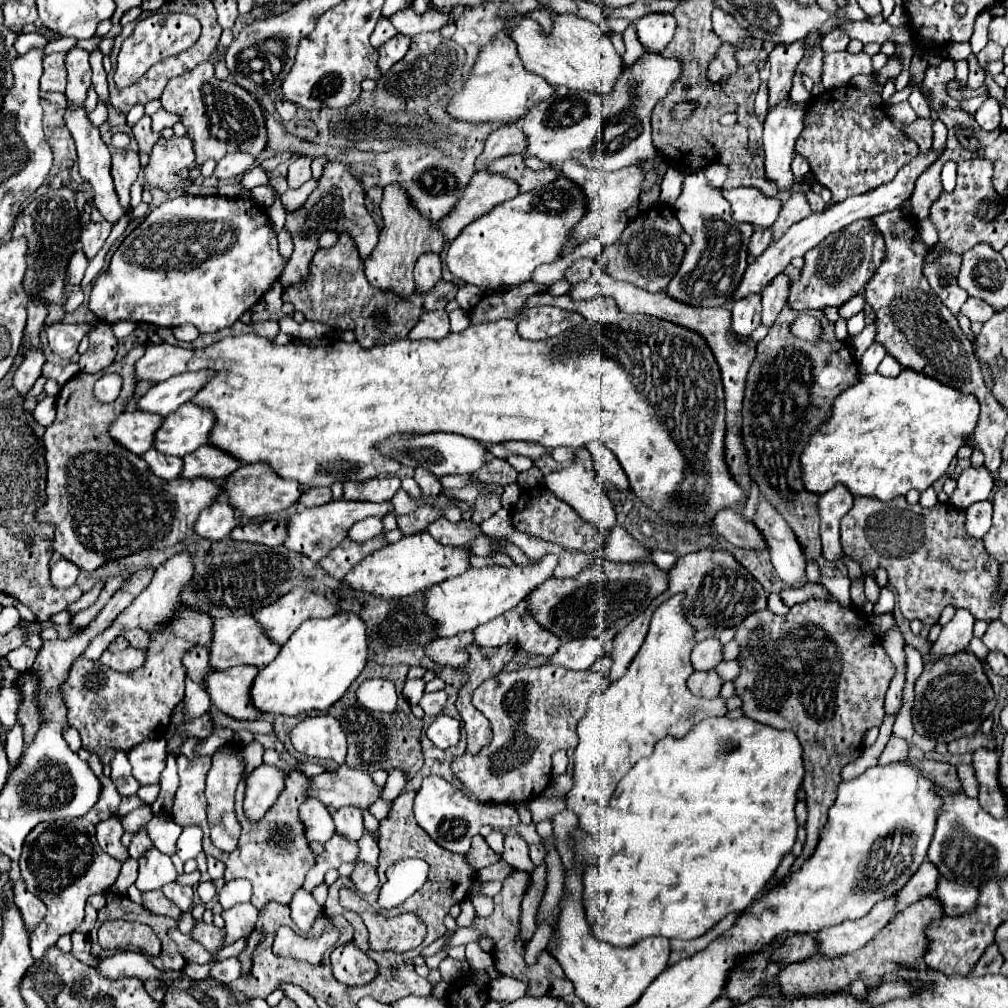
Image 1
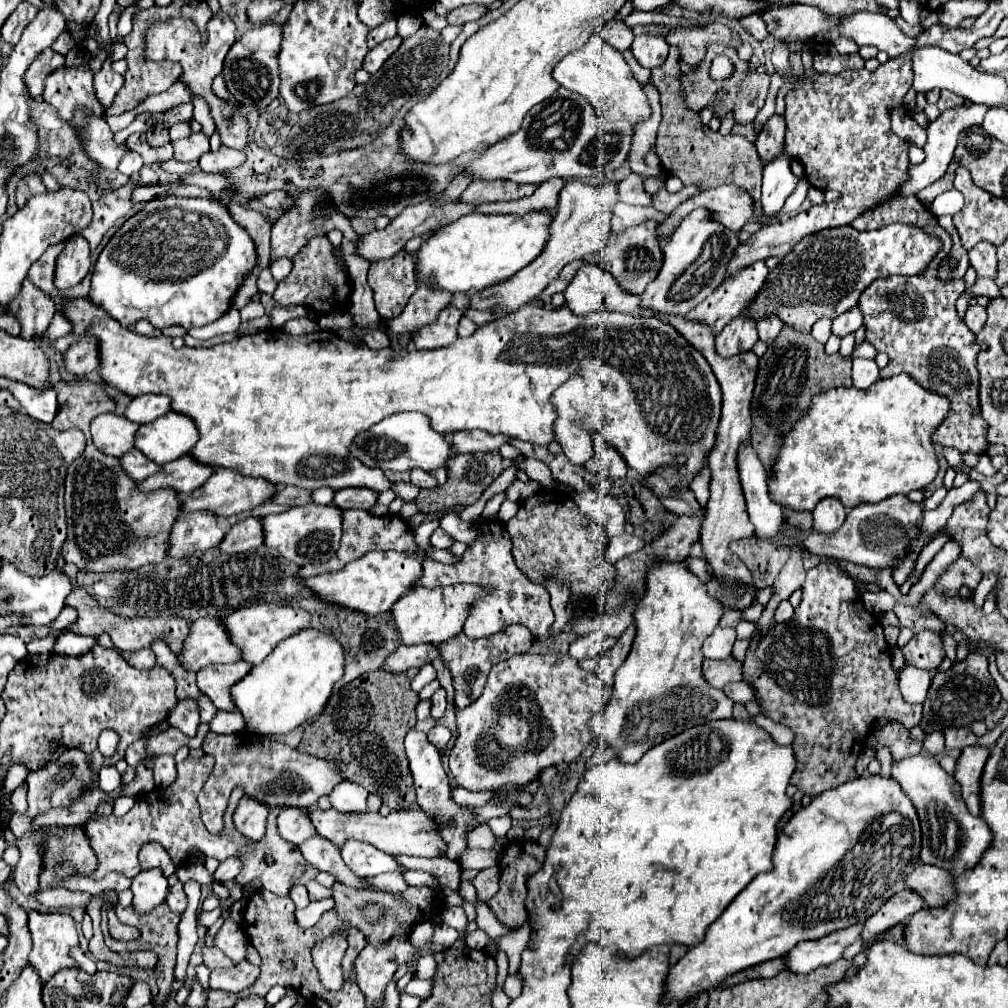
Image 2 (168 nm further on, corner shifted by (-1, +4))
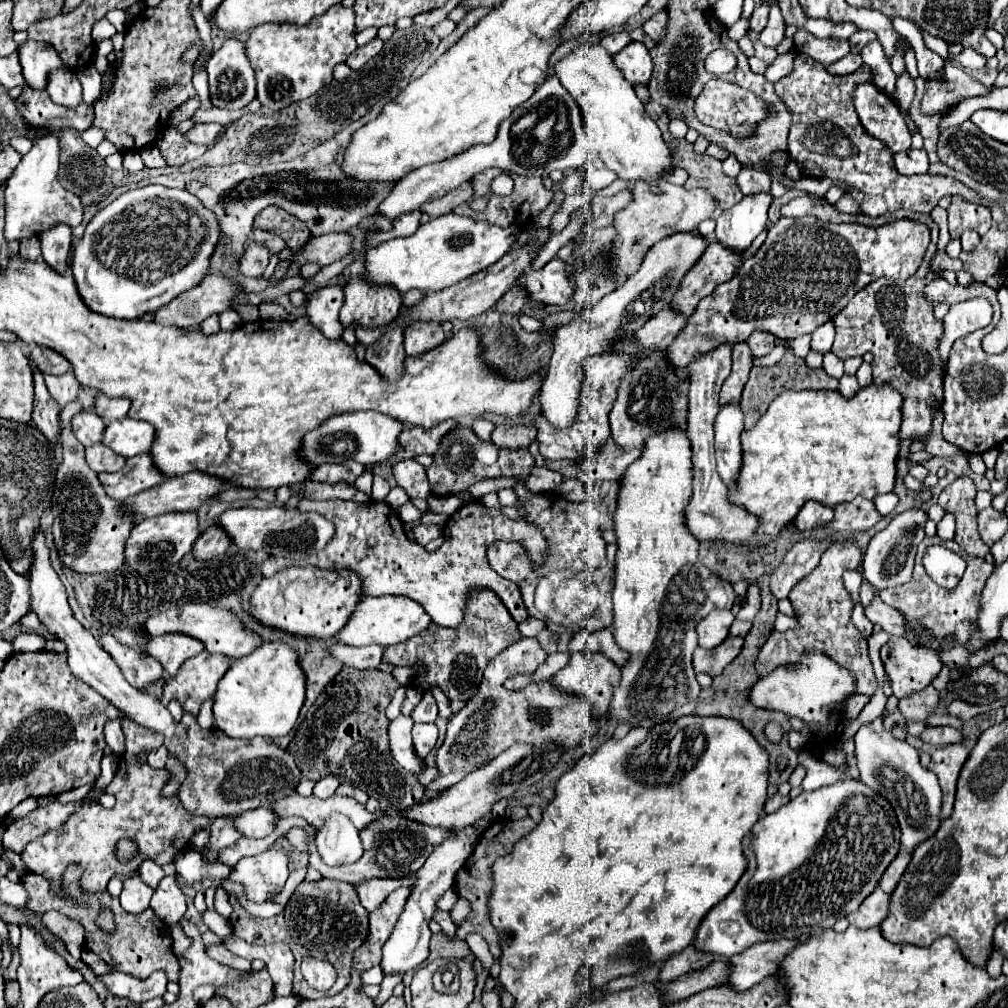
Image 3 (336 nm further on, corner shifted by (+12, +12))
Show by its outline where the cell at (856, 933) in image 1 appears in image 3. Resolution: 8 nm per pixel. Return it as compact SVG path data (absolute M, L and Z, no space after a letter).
M774 940L750 946L750 950L744 950L738 954L738 958L730 958L732 976L728 978L728 984L732 984L734 990L748 990L766 976L776 974L786 954L790 954L802 942L806 940Z

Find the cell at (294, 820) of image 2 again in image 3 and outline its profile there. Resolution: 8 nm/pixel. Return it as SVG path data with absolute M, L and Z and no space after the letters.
M258 808L258 810L248 810L246 814L240 814L236 818L238 830L242 830L248 838L266 838L268 834L274 832L278 822L278 816L272 808Z

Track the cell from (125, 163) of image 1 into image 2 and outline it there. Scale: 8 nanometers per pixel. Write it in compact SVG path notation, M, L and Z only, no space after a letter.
M79 108L75 110L71 124L79 130L79 138L85 144L87 156L107 170L117 170L119 160L125 154L125 146L117 146L113 142L113 132L107 128L107 122L101 116Z

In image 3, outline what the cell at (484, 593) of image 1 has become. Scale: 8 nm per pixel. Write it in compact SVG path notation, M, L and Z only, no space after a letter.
M364 596L358 602L350 622L344 630L338 632L338 640L348 646L368 646L368 644L382 644L392 646L406 642L408 638L424 632L432 624L426 610L406 596Z

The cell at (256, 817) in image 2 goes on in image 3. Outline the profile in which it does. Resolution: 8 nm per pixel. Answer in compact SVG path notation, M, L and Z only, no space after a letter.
M222 816L222 818L214 818L212 826L210 826L210 842L208 842L208 852L204 852L204 856L208 860L216 860L218 852L226 846L236 844L240 838L244 838L244 834L234 826L236 816Z

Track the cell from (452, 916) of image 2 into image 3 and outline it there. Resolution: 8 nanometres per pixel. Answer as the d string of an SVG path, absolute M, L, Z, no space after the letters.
M470 933L466 937L471 952L484 964L484 968L490 968L494 963L494 958L488 949L488 945L483 937L478 933Z

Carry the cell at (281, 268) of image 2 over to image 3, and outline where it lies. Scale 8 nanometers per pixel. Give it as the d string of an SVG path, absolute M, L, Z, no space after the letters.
M332 232L332 234L312 238L298 254L292 254L288 248L284 248L277 255L280 260L294 260L294 262L300 262L300 264L316 262L320 266L328 266L328 264L344 258L346 254L350 254L352 244L354 244L352 234Z

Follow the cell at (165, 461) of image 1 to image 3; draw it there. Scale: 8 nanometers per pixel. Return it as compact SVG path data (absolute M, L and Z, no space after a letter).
M94 444L86 448L86 460L94 472L116 472L126 464L126 458L122 454L108 450L108 446L104 444Z

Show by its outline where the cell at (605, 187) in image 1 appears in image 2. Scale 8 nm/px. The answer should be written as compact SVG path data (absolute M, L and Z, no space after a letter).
M605 180L601 188L587 186L583 182L565 182L561 194L559 194L559 204L555 218L549 226L549 240L547 246L543 248L543 254L531 262L531 266L525 266L515 274L515 278L507 278L495 286L489 286L487 290L479 290L473 294L467 294L469 298L469 308L473 310L491 310L497 308L503 314L511 314L519 310L523 304L531 302L535 296L539 296L545 286L557 278L559 270L573 262L581 260L581 256L597 252L607 244L609 232L611 232L611 206L617 202L617 182Z

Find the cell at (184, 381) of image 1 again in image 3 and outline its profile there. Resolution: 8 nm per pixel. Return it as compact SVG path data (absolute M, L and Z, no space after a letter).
M98 394L96 398L96 414L104 420L118 420L124 418L130 410L128 398L108 398L104 394Z

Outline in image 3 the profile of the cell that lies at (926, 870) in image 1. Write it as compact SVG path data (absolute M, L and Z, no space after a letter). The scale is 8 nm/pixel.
M878 888L874 890L874 894L870 894L870 898L866 898L866 902L862 902L858 912L848 916L848 920L852 926L866 930L880 926L888 914L890 914L890 894Z

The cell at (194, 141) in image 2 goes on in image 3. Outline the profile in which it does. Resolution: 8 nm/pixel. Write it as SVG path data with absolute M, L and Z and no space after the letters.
M196 124L184 136L190 142L194 142L194 144L206 144L206 146L210 146L212 140L218 136L220 128L222 128L220 124Z

